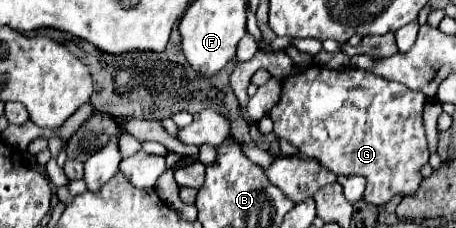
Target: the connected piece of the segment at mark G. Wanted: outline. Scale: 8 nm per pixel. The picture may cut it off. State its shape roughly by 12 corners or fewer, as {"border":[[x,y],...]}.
{"border":[[360,69],[282,81],[274,133],[384,205],[420,189],[426,95]]}

